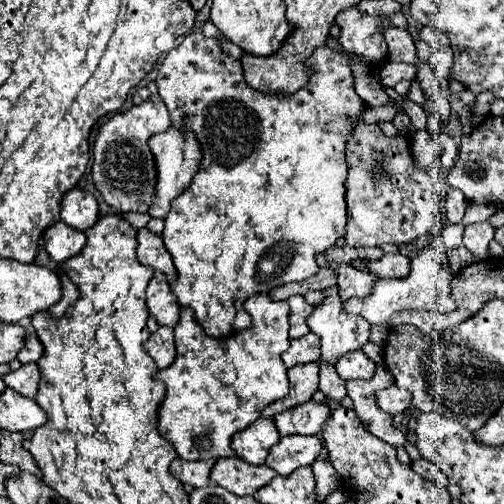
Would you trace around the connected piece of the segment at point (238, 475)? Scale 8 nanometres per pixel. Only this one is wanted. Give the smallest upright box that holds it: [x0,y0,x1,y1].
[210,457,274,497]

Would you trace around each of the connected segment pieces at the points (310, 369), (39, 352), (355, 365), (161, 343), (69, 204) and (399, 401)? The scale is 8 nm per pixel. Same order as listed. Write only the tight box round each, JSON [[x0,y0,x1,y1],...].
[[262,363,318,419],[18,333,44,363],[336,351,374,379],[144,327,176,369],[60,189,98,231],[376,385,412,415]]

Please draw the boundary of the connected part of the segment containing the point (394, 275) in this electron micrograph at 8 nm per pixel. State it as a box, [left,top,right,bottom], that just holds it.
[366,253,410,279]

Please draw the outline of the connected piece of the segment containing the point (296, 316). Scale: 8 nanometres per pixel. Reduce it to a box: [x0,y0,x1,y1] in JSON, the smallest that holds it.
[288,295,312,337]

